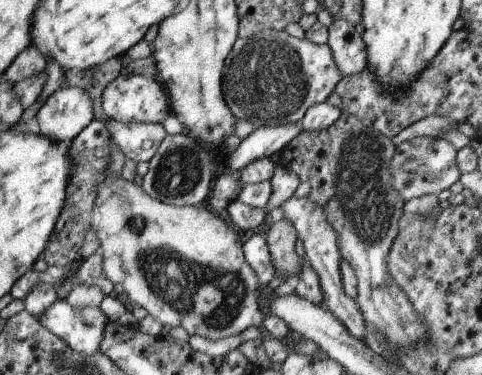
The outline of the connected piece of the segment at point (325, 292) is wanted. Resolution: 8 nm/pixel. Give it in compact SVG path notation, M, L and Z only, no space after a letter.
M307 196L298 198L290 197L281 207L282 217L290 221L292 227L296 229L297 237L302 239L304 253L303 262L316 273L322 290L322 305L346 328L348 335L364 341L364 321L360 315L360 309L355 300L344 295L338 271L338 263L341 259L338 245L336 245L336 233L334 229L326 223L324 213L319 205L314 205L308 201Z

